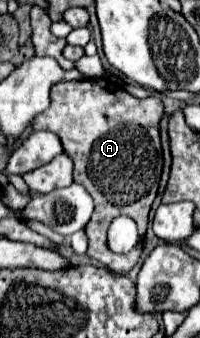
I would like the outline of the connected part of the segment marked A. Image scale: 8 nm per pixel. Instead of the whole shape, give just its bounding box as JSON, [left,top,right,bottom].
[30,77,164,275]

